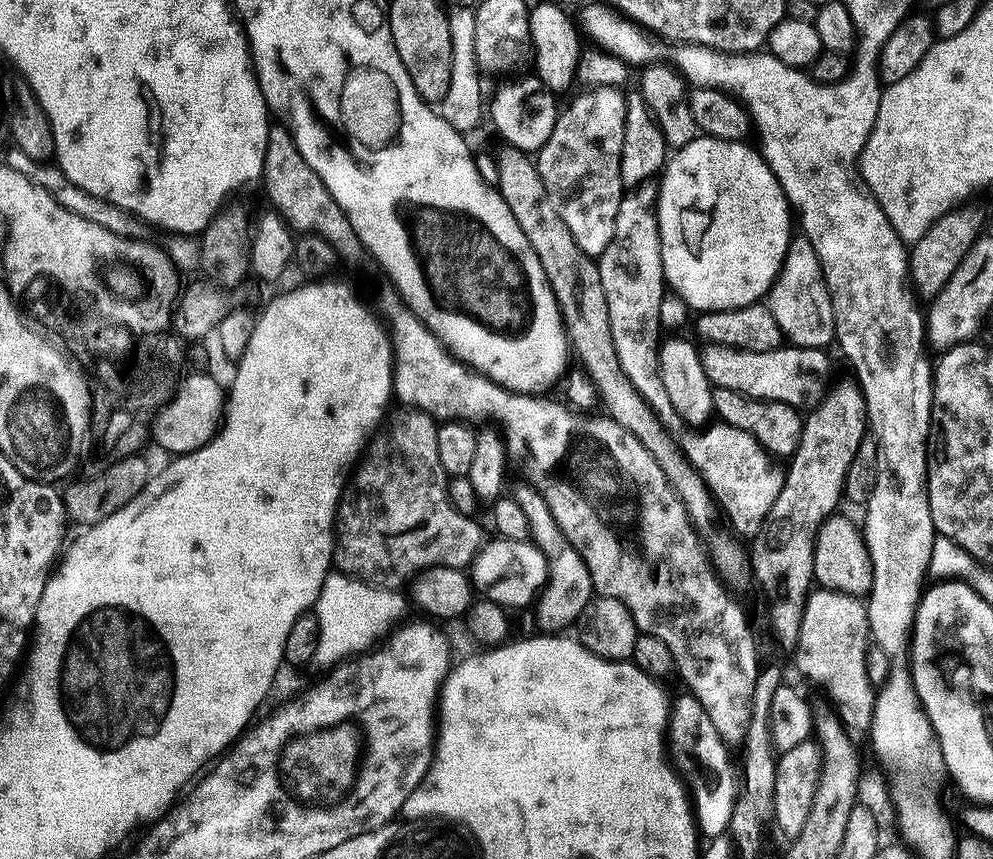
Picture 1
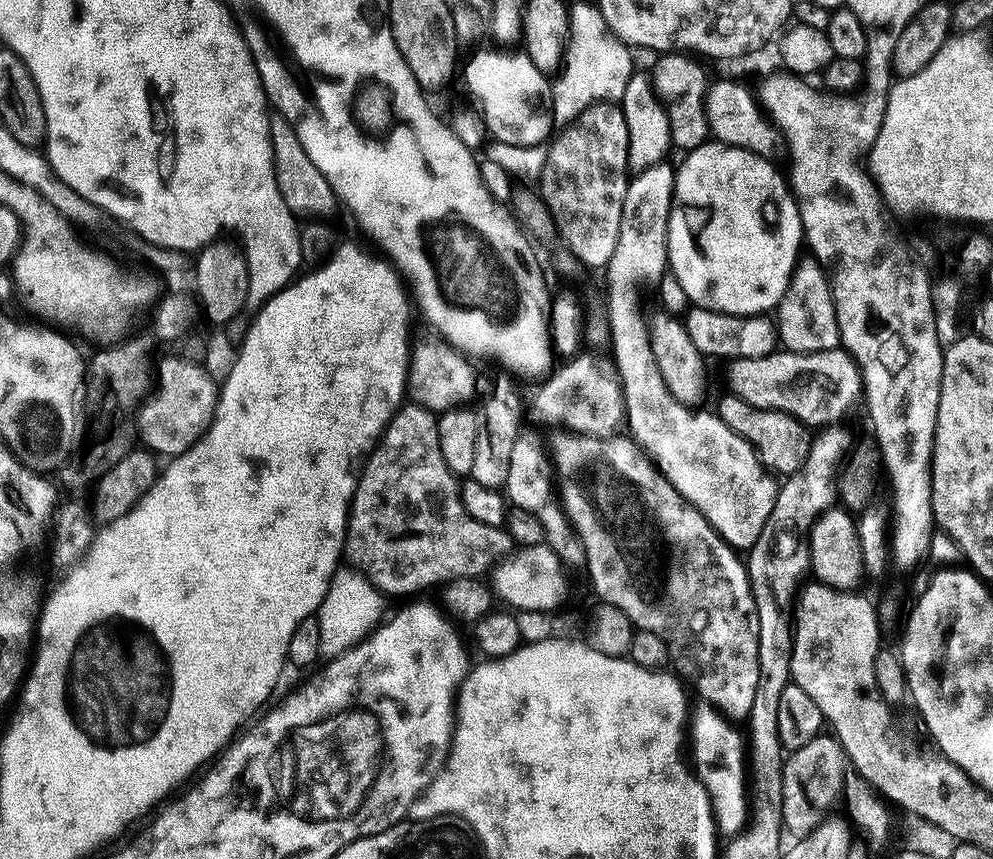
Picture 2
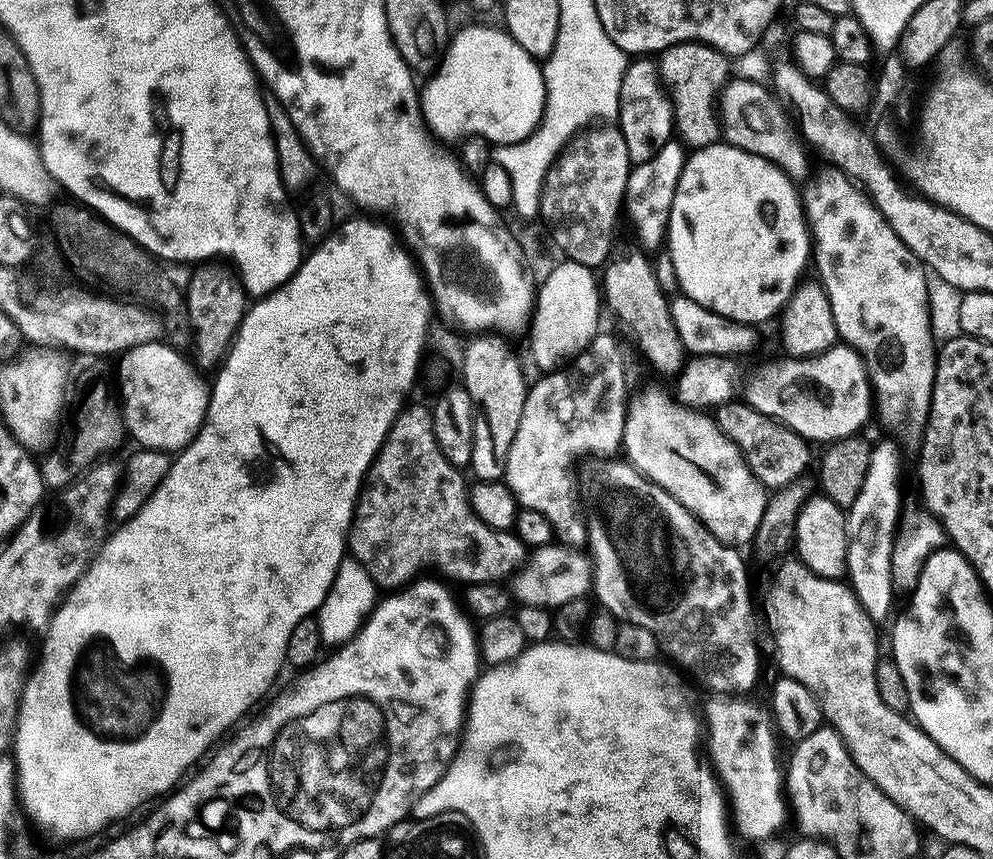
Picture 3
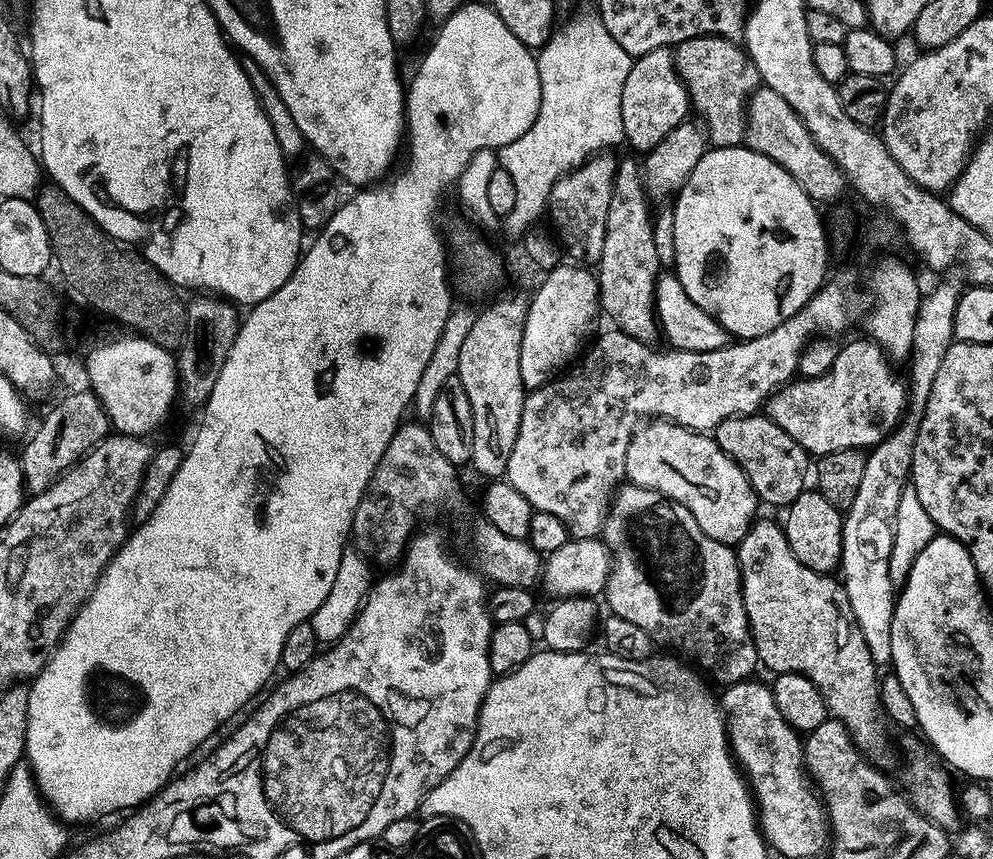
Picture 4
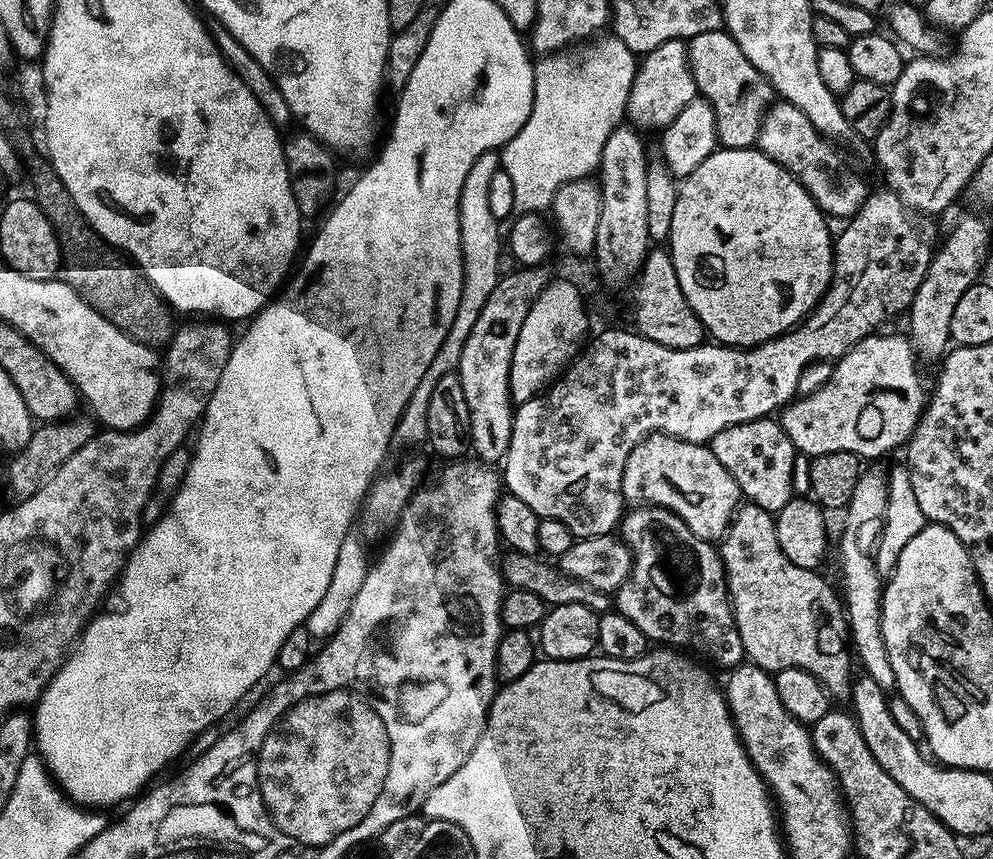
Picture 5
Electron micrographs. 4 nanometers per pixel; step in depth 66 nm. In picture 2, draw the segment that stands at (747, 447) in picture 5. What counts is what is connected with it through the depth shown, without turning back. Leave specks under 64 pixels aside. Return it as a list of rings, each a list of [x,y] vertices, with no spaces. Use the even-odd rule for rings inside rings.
[[[727,395],[714,405],[714,411],[722,422],[726,422],[726,426],[734,434],[741,436],[756,452],[761,467],[780,478],[787,478],[793,472],[797,472],[806,462],[806,454],[810,443],[809,429],[801,424],[799,420],[785,415],[784,412],[750,406],[750,402],[746,402],[741,396]]]

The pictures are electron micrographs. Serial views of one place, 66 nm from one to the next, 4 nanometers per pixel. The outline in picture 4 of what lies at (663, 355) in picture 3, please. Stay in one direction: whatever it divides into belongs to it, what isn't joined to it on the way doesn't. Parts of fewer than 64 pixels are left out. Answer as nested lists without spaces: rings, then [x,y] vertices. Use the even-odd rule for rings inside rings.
[[[621,159],[616,165],[610,211],[606,214],[606,242],[598,261],[599,307],[613,320],[619,331],[652,344],[658,336],[656,322],[656,278],[662,267],[655,254],[652,237],[653,213],[648,213],[650,197],[644,191],[641,165]],[[600,268],[600,270],[599,270]]]

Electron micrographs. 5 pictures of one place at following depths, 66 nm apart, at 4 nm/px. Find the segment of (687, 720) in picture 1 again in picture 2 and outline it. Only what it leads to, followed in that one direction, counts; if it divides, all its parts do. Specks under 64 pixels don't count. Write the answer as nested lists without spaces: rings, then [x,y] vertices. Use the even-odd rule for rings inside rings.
[[[700,702],[690,712],[690,760],[694,771],[712,797],[712,811],[716,827],[725,837],[736,836],[749,823],[748,792],[744,789],[746,778],[746,740],[729,717],[719,708]]]

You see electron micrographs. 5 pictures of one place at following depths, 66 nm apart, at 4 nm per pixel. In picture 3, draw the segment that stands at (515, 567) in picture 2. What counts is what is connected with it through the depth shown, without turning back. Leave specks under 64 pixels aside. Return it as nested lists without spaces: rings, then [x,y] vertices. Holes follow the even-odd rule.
[[[559,542],[535,549],[510,584],[510,591],[519,603],[521,600],[532,608],[549,610],[560,608],[566,602],[585,599],[593,588],[591,559],[581,549],[570,548]]]

